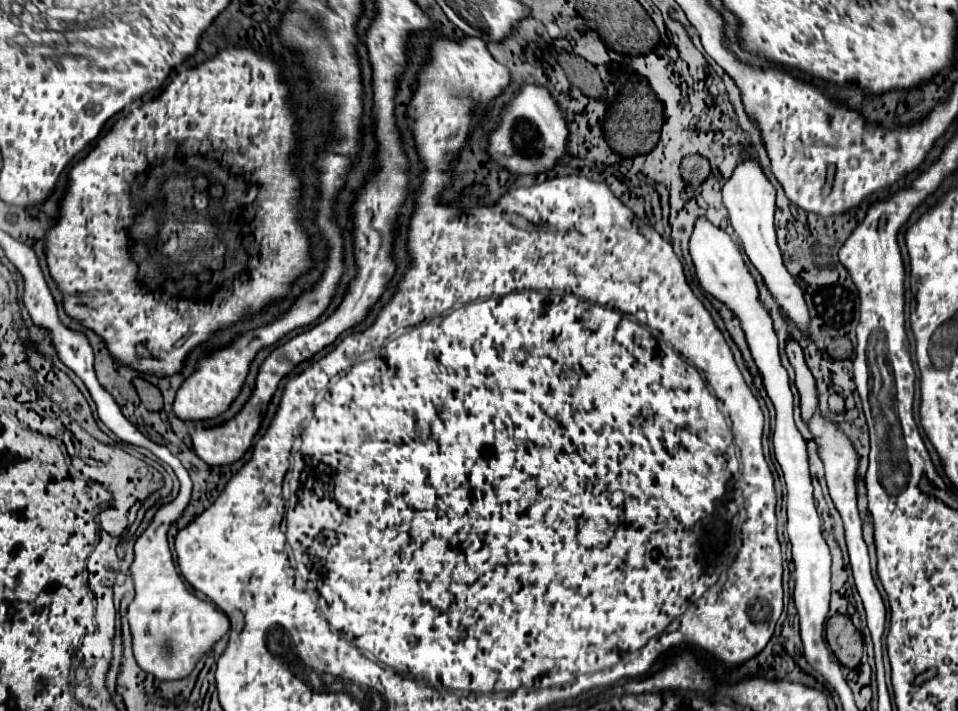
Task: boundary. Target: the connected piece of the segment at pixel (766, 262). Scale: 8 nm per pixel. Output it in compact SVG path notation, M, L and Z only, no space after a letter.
M748 151L740 155L736 169L732 171L730 179L722 187L722 195L724 195L724 205L728 209L730 223L734 227L738 241L744 245L746 255L750 257L754 267L764 277L764 283L770 289L770 293L776 297L778 305L788 313L792 325L796 325L798 329L802 329L808 335L810 317L808 317L808 307L806 307L802 289L798 287L796 279L786 271L786 267L782 263L780 249L776 245L776 231L774 231L774 209L776 209L774 197L776 197L776 191L774 191L772 183L768 181L760 161L756 157L752 157Z

